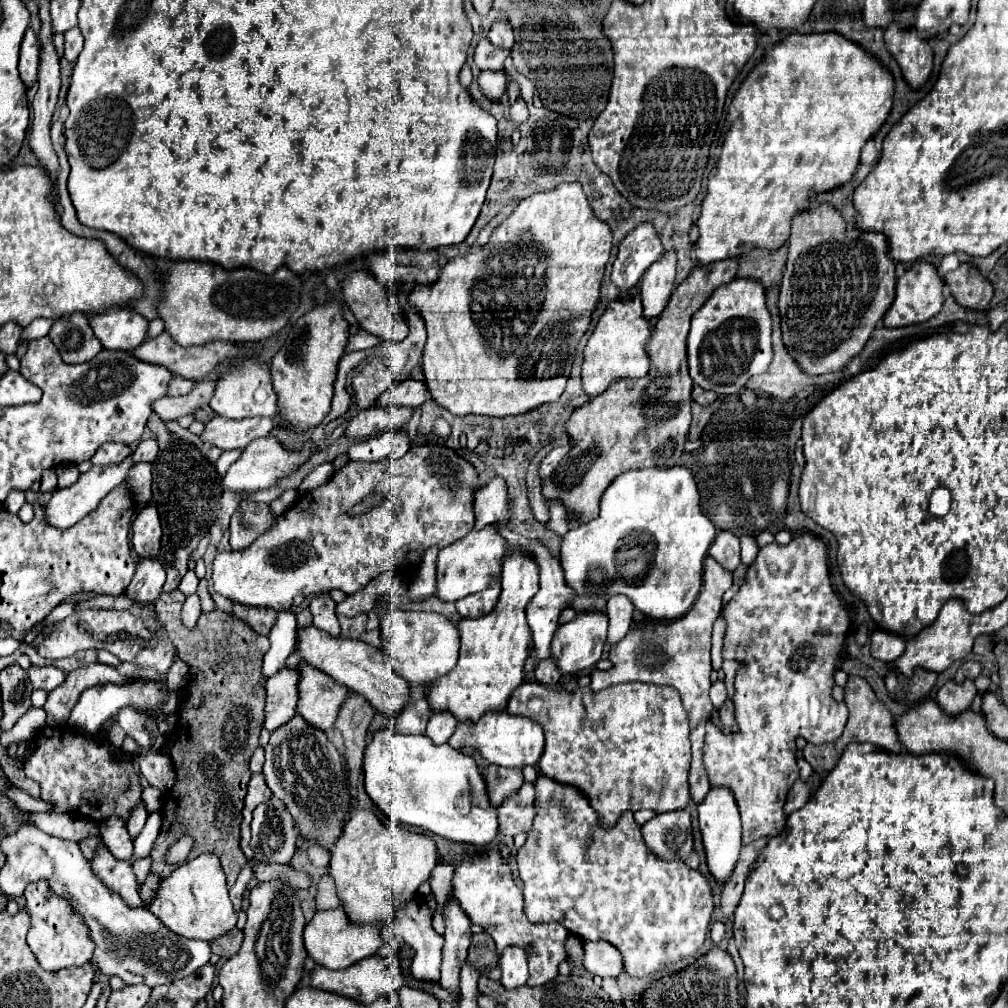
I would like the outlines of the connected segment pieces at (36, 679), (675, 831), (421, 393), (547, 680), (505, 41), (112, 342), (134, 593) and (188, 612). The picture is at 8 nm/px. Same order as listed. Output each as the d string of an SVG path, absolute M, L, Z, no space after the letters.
M30 666L28 670L30 682L34 688L42 688L46 692L52 692L56 686L60 686L66 680L66 674L58 670L56 666Z
M686 810L656 814L642 826L642 836L662 860L686 860L692 854L692 822Z
M416 368L410 378L392 386L390 390L386 390L376 400L376 406L380 406L380 408L400 408L400 406L416 408L416 406L422 406L426 400L428 400L428 390L424 390L422 372L420 372L420 368Z
M542 660L536 666L536 680L544 686L556 686L560 680L560 672L556 672L556 668L552 668L552 660Z
M496 22L492 30L488 32L488 40L498 46L498 48L512 48L514 44L514 34L508 22Z
M110 308L108 312L88 316L88 322L108 350L134 350L146 340L148 320L130 308Z
M140 560L126 596L138 604L154 604L166 582L166 572L158 560Z
M190 594L182 606L182 622L186 628L194 628L198 618L200 618L202 610L200 610L200 600L196 594Z

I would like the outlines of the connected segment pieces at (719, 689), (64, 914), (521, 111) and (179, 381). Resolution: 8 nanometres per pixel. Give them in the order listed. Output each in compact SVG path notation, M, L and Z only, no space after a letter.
M724 682L712 684L712 688L710 688L710 700L712 700L712 704L716 708L720 708L724 704L724 700L726 700L726 686L724 686Z
M30 884L24 892L26 912L30 916L28 946L36 954L44 970L60 970L66 966L82 966L92 958L92 944L88 938L88 928L84 928L78 916L68 912L68 904L58 896L44 892L44 884Z
M520 98L516 100L512 106L510 106L510 120L514 124L522 124L528 120L528 108L526 108L526 102Z
M174 376L168 384L168 394L170 396L182 396L182 394L188 394L192 390L192 386L194 386L192 380L184 380L180 376Z

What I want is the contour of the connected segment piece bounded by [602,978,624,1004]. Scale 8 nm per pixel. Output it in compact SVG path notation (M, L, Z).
M606 978L602 988L606 990L606 994L608 994L616 1004L622 1004L622 1002L624 1002L624 998L622 998L622 994L620 994L620 988L618 988L618 984L616 984L614 978Z

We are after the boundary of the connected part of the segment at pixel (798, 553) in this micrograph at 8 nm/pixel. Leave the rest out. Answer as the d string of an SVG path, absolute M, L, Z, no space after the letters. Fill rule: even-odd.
M802 534L798 538L792 538L790 544L786 546L780 546L776 542L764 546L754 564L748 568L746 572L746 578L744 582L740 584L740 590L738 594L730 600L730 604L724 608L722 612L722 618L726 620L728 628L726 628L726 636L724 636L724 650L722 650L722 656L724 660L738 660L742 662L744 666L736 672L736 682L734 682L734 710L736 710L736 724L740 726L738 734L724 734L720 732L716 726L712 724L706 724L706 742L704 742L704 768L706 768L706 774L708 774L708 780L710 780L710 786L724 786L728 790L732 790L734 798L736 798L736 804L738 804L738 810L740 810L740 816L742 816L742 842L744 844L750 844L758 838L764 838L764 836L778 836L784 832L786 828L786 814L784 814L784 802L786 802L786 796L788 796L788 790L792 788L792 784L796 782L798 778L798 770L796 770L796 736L804 736L806 740L814 740L816 744L824 744L824 742L834 742L836 738L840 738L846 722L848 722L848 708L844 702L836 702L832 700L830 696L830 690L834 686L834 680L832 680L832 674L836 670L836 662L838 662L838 654L842 652L844 648L844 640L846 640L846 634L850 630L850 612L846 606L842 606L842 602L834 596L834 590L830 586L830 578L828 578L828 566L826 566L826 544L818 538L818 536L812 536L812 534Z

